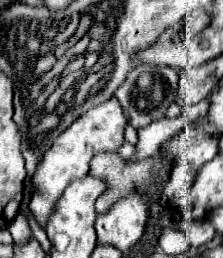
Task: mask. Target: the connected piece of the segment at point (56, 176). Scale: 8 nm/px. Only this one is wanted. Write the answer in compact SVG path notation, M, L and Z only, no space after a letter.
M110 98L108 102L88 110L84 116L74 120L54 142L52 148L46 152L44 160L36 166L36 172L32 176L32 182L36 184L36 194L30 200L30 210L36 216L38 224L44 228L56 200L62 196L64 188L74 178L84 178L88 174L90 160L98 152L116 152L120 144L124 144L124 128L126 128L126 116L122 114L122 108L116 98Z

